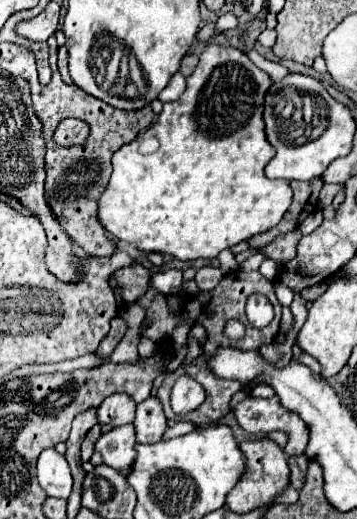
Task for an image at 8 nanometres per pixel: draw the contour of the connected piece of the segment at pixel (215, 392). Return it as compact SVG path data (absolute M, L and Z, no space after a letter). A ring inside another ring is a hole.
M198 356L190 366L178 368L174 374L170 374L170 376L162 382L162 386L158 388L156 396L158 396L158 400L162 400L166 418L176 420L176 422L194 422L196 426L208 426L208 424L220 420L222 416L226 416L226 414L230 412L230 400L232 400L232 396L234 396L236 392L240 392L240 384L238 384L238 382L216 378L216 376L206 368L206 358L202 360L202 356ZM182 374L192 376L198 384L204 386L204 390L206 390L206 400L204 400L194 412L184 414L184 416L178 416L178 414L174 414L172 408L170 408L170 390L172 390L174 382L176 382Z

